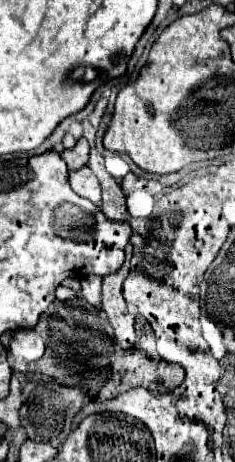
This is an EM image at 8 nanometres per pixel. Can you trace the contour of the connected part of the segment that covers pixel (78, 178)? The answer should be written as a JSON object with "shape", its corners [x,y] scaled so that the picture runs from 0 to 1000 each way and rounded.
{"shape":[[[379,361],[302,370],[294,374],[294,396],[328,413],[328,422],[396,435],[404,444],[430,439],[430,400],[421,400],[421,387],[396,379],[396,370]]]}

